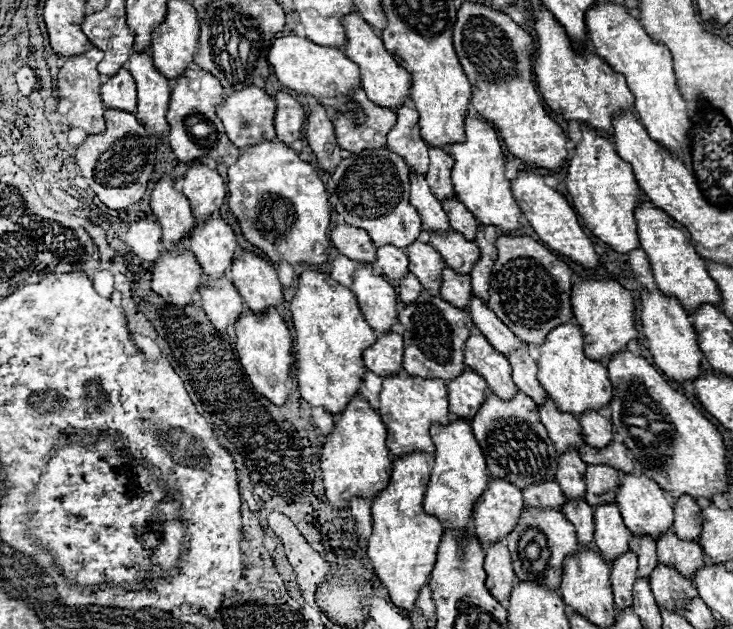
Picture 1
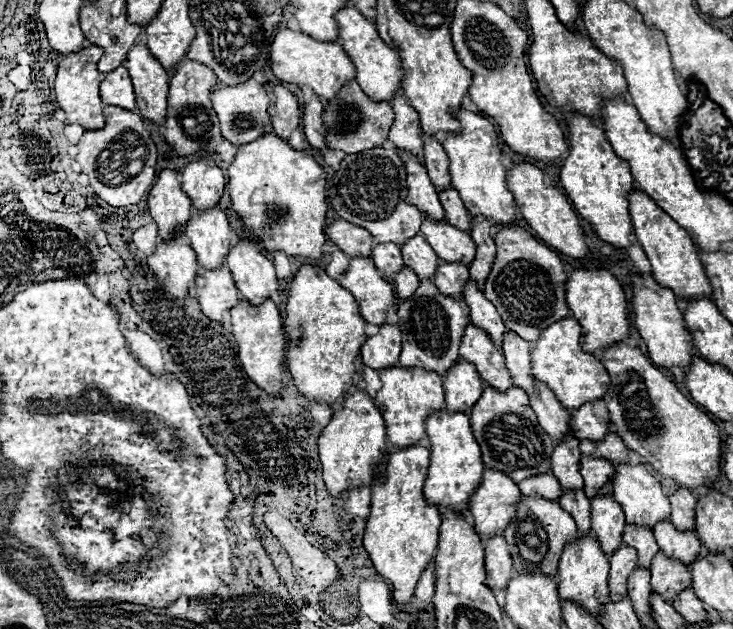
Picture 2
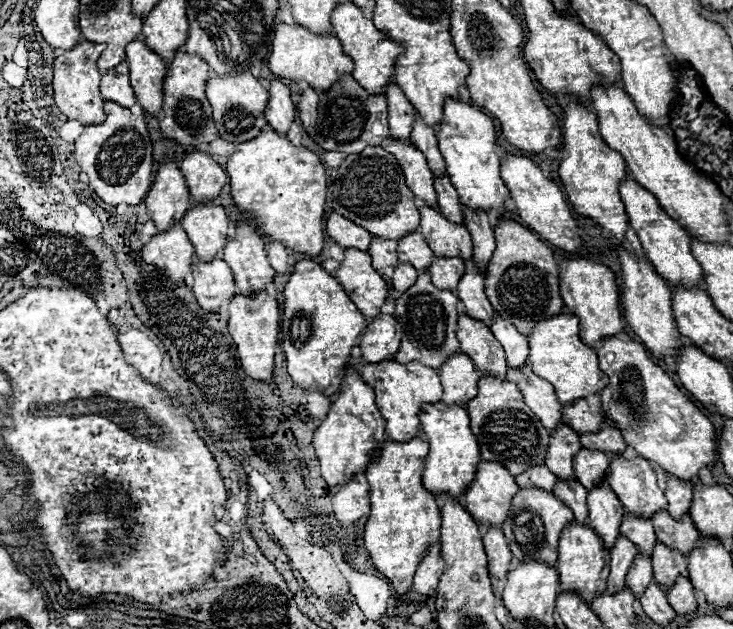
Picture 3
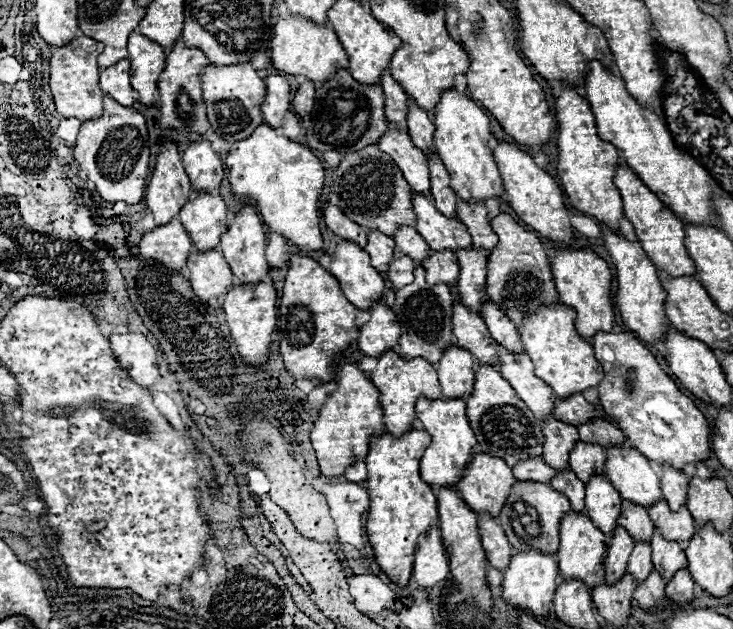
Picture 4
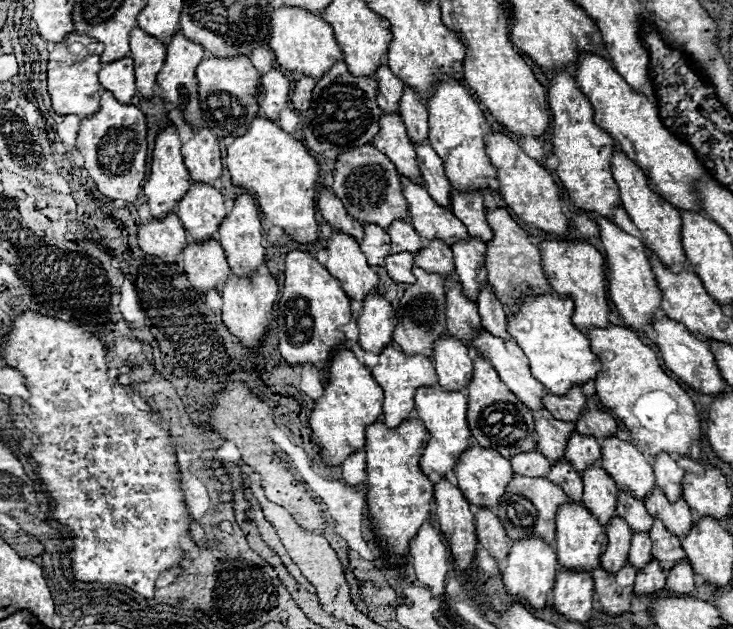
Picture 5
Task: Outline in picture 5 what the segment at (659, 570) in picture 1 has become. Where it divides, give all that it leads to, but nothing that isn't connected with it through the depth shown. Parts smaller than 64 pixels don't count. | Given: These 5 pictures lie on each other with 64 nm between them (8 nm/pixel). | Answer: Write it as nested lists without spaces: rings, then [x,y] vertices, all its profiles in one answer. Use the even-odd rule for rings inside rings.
[[[654,520],[654,526],[650,530],[650,540],[652,540],[652,556],[662,564],[662,570],[674,568],[678,560],[684,560],[686,554],[680,546],[680,538],[672,536],[660,520]]]

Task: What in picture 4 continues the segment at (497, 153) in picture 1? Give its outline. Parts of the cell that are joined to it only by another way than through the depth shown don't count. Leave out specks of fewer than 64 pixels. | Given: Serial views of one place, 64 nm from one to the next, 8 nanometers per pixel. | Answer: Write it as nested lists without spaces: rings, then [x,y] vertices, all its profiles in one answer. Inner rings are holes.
[[[456,90],[444,92],[434,114],[434,148],[450,172],[450,186],[456,190],[456,196],[466,202],[486,202],[490,198],[498,200],[504,194],[502,178],[490,148],[490,118],[486,112],[472,102],[468,96],[462,96]]]

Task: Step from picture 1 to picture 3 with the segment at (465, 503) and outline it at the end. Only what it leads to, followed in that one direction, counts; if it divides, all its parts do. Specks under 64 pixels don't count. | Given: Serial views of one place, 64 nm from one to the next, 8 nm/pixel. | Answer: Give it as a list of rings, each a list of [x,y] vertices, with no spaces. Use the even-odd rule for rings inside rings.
[[[438,402],[438,404],[422,406],[420,420],[430,444],[430,452],[428,452],[426,468],[422,476],[424,488],[432,496],[448,494],[458,500],[474,480],[474,472],[478,472],[478,462],[480,462],[480,448],[470,430],[468,412],[462,406],[446,406]]]

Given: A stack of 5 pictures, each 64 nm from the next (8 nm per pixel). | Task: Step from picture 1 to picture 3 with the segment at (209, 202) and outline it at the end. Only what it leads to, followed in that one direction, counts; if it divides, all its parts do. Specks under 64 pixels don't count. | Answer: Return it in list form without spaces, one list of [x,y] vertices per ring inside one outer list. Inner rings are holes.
[[[190,152],[180,170],[194,204],[198,200],[216,200],[226,182],[226,172],[206,152]]]

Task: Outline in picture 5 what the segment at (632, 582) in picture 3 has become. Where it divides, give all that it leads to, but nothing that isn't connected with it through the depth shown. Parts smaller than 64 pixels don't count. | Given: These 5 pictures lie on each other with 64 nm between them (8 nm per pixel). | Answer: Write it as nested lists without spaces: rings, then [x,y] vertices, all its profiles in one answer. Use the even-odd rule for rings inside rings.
[[[634,534],[632,536],[632,548],[630,548],[630,564],[640,572],[650,562],[650,538],[648,534]]]

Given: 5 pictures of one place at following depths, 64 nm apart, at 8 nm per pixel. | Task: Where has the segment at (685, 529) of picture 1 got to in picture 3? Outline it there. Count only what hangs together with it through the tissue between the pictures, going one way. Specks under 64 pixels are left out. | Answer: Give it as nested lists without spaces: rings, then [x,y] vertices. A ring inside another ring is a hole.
[[[668,478],[668,488],[666,488],[666,498],[668,498],[668,512],[676,520],[682,520],[690,512],[692,504],[692,484],[686,484],[676,478]]]

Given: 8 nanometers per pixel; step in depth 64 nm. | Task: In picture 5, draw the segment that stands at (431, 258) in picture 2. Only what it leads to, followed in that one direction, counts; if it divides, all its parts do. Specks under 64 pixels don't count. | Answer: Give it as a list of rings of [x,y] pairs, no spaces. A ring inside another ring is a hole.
[[[394,220],[390,224],[390,230],[388,230],[390,238],[392,238],[392,252],[410,252],[410,254],[418,254],[420,248],[422,248],[422,238],[418,236],[418,232],[408,226],[406,222],[402,220]]]

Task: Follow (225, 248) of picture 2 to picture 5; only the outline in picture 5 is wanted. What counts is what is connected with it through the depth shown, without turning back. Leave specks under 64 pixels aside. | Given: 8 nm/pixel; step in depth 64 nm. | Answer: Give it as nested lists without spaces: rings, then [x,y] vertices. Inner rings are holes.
[[[192,184],[180,200],[176,214],[194,242],[216,238],[222,218],[226,218],[224,196],[208,184]]]

